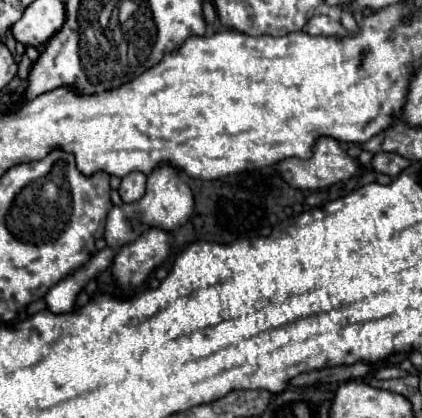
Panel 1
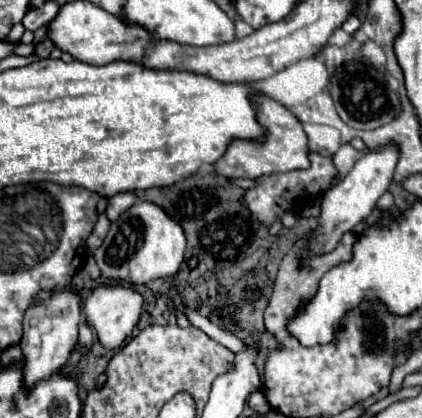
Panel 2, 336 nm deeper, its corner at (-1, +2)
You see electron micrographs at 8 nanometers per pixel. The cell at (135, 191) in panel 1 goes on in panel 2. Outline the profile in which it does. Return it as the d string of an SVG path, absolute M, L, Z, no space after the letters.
M119 192L119 194L111 196L109 204L107 204L109 220L117 220L117 216L121 216L121 212L125 212L127 208L131 208L135 204L135 200L137 200L135 192Z

